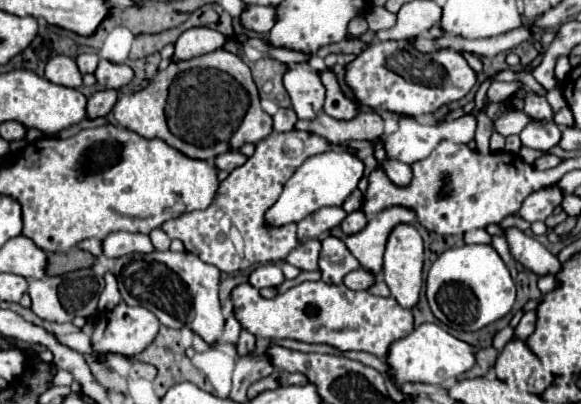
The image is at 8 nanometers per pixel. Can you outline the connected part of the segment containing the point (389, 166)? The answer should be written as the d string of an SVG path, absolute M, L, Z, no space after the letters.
M374 141L374 155L378 159L378 163L382 165L382 169L386 171L388 179L396 185L396 187L406 187L412 181L412 167L406 163L398 163L398 161L390 161L386 159L384 147L380 141Z

